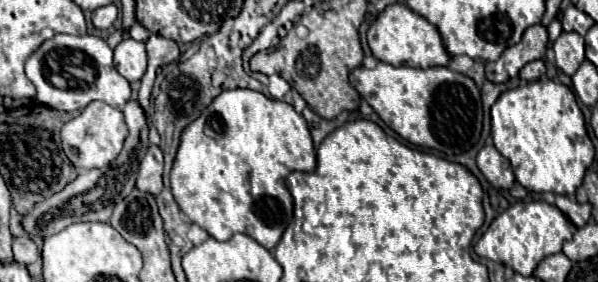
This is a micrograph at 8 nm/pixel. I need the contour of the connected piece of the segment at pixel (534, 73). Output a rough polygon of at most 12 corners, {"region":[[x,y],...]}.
{"region":[[543,60],[529,62],[519,72],[523,82],[541,80],[545,76]]}

